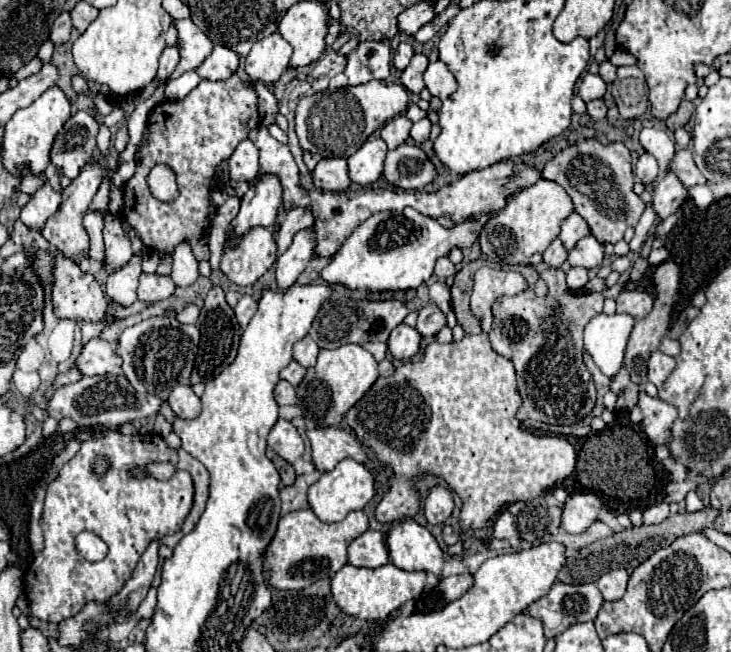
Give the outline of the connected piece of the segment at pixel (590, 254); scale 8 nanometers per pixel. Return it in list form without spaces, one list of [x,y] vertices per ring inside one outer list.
[[[585,236],[569,252],[569,264],[571,266],[583,266],[583,268],[591,270],[591,268],[601,264],[603,252],[605,252],[605,246],[595,236]]]

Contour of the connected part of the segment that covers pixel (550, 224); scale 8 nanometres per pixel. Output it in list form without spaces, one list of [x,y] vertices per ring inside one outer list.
[[[539,180],[537,184],[515,194],[507,206],[489,218],[479,232],[481,252],[499,264],[527,264],[533,254],[543,254],[547,246],[559,236],[561,222],[573,212],[569,194],[555,182]]]

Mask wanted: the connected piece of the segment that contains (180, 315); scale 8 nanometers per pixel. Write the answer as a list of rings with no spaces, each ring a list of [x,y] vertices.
[[[187,304],[183,310],[177,312],[177,320],[183,322],[183,324],[195,324],[199,316],[199,306],[197,304]]]

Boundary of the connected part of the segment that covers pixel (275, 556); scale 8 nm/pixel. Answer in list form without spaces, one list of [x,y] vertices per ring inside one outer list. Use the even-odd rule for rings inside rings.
[[[311,508],[295,510],[281,516],[277,532],[263,554],[263,570],[269,574],[269,586],[281,590],[299,590],[317,580],[333,578],[347,564],[347,546],[367,530],[367,516],[357,510],[349,512],[341,522],[321,522]]]

